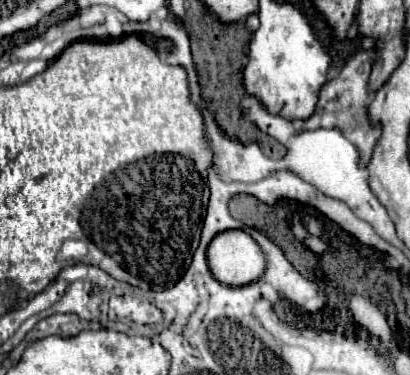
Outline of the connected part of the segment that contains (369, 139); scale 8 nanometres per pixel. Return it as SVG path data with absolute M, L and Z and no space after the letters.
M364 50L354 54L342 68L342 72L332 78L330 82L326 82L320 88L320 96L318 96L318 104L314 114L302 122L302 130L314 130L314 128L338 128L350 142L354 142L354 146L360 152L360 166L364 168L370 162L374 144L380 138L380 128L372 126L368 120L368 112L366 112L366 84L368 84L368 76L370 76L370 68L376 60L376 50Z

